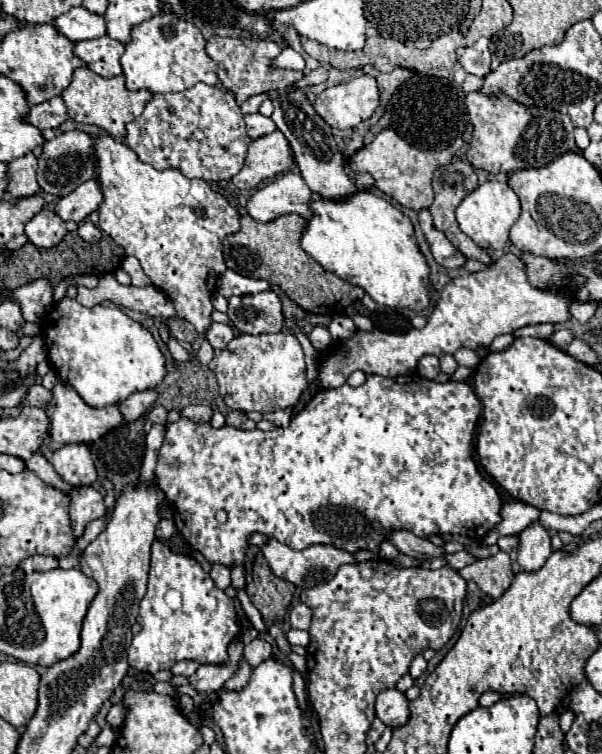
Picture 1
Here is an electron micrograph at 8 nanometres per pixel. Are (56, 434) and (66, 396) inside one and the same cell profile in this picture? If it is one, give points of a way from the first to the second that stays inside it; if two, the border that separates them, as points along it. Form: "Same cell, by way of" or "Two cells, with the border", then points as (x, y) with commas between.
Same cell, by way of (59, 415)

